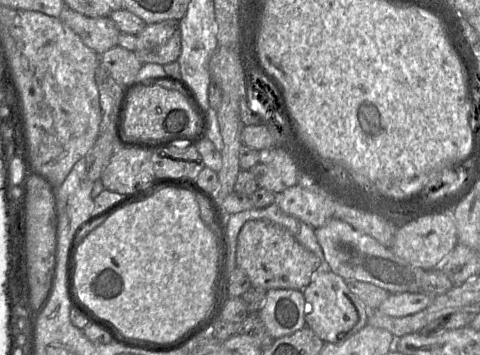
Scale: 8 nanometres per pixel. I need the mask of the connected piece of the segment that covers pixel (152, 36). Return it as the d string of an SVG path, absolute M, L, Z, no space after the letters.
M178 19L146 24L136 36L134 53L142 63L165 65L176 61L180 55L181 32Z

